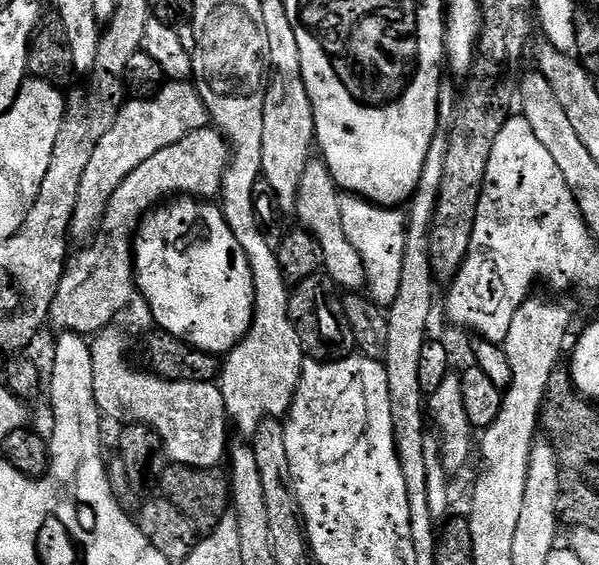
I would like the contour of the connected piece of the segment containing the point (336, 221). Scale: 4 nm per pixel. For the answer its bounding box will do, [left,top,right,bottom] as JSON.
[295,159,368,294]

